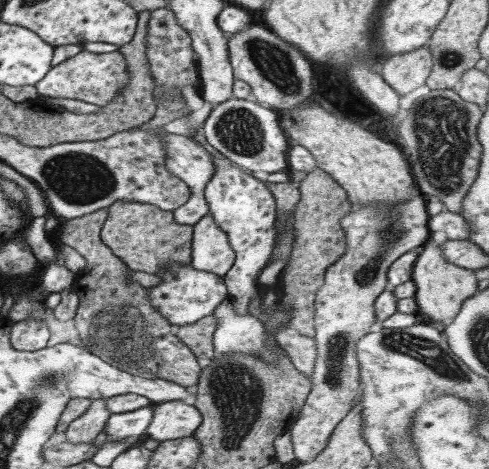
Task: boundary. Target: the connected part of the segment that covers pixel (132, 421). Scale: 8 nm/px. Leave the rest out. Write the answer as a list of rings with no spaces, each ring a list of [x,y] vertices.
[[[153,406],[143,407],[129,413],[115,413],[105,422],[106,435],[112,439],[123,439],[125,437],[141,437],[153,419]]]

